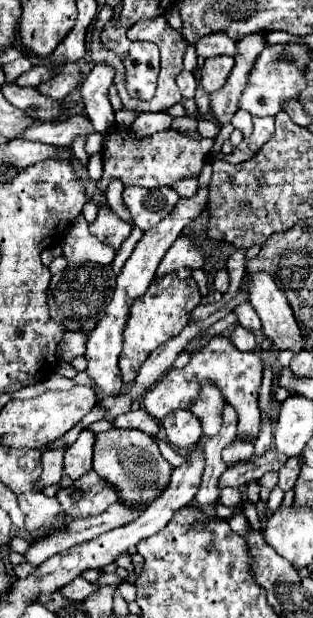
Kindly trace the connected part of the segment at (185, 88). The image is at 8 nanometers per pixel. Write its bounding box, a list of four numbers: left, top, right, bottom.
[177,71,195,97]

